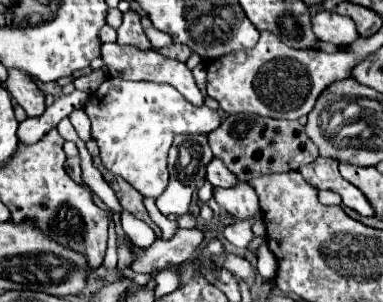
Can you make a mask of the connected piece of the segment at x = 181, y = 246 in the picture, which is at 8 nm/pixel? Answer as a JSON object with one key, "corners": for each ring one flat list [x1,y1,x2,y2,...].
{"corners":[[198,228,178,230,176,236,170,240,158,238,146,252,138,254,138,260,132,262,132,268,146,274,154,268,164,268,168,264,182,264,190,260,190,256,194,256,194,250,202,242,202,238,204,234]]}

